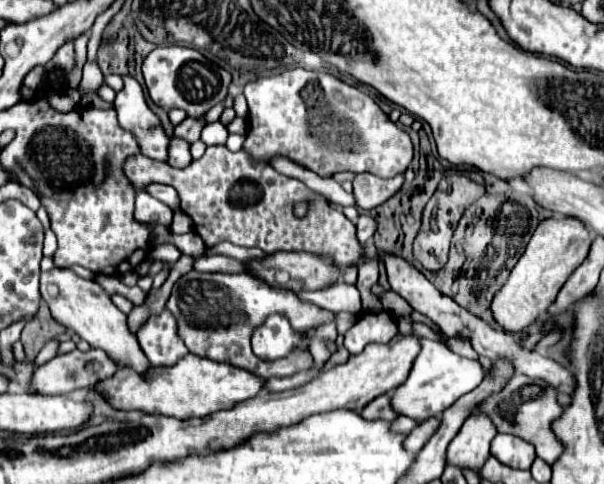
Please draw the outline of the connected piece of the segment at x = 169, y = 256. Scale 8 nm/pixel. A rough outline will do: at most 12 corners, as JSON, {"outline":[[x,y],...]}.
{"outline":[[172,244],[157,245],[151,257],[174,263],[182,253]]}

